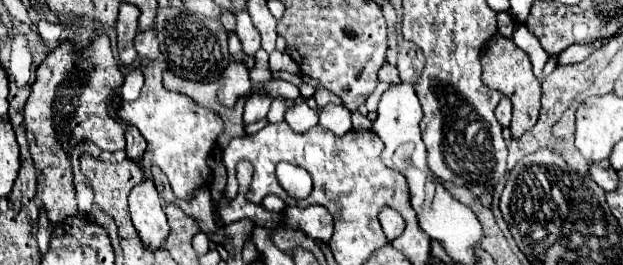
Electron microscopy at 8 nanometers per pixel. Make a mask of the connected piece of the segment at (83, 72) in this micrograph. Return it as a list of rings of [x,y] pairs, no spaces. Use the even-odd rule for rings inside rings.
[[[98,29],[90,45],[80,51],[72,43],[62,41],[36,71],[36,81],[32,83],[32,93],[24,107],[26,137],[38,177],[36,197],[54,225],[60,225],[68,215],[78,213],[70,167],[72,147],[82,141],[92,141],[98,147],[106,147],[110,153],[126,147],[124,127],[108,113],[108,103],[122,83],[124,75],[118,69],[104,29]]]

